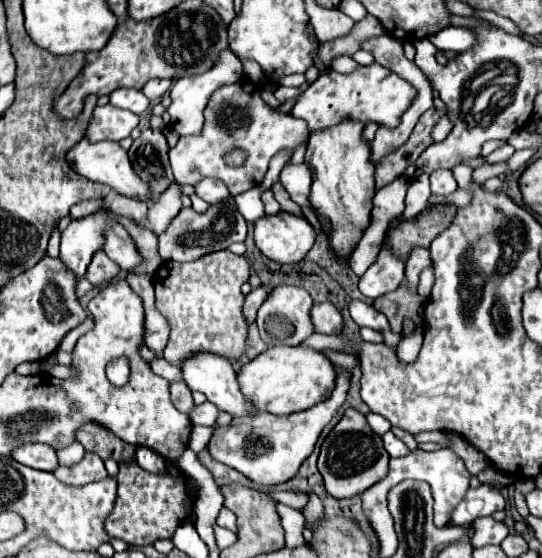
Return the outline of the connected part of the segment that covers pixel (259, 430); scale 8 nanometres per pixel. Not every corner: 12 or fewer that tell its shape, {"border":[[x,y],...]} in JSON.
{"border":[[346,400],[216,426],[210,456],[256,484],[290,480]]}

